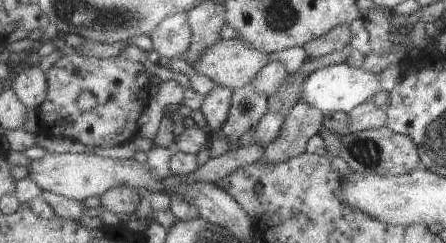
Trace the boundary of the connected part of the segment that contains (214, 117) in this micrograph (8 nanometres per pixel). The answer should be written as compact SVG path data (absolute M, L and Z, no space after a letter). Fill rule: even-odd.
M215 87L209 95L204 97L202 113L206 116L207 124L211 129L211 134L219 131L228 123L232 107L233 91L221 87Z

